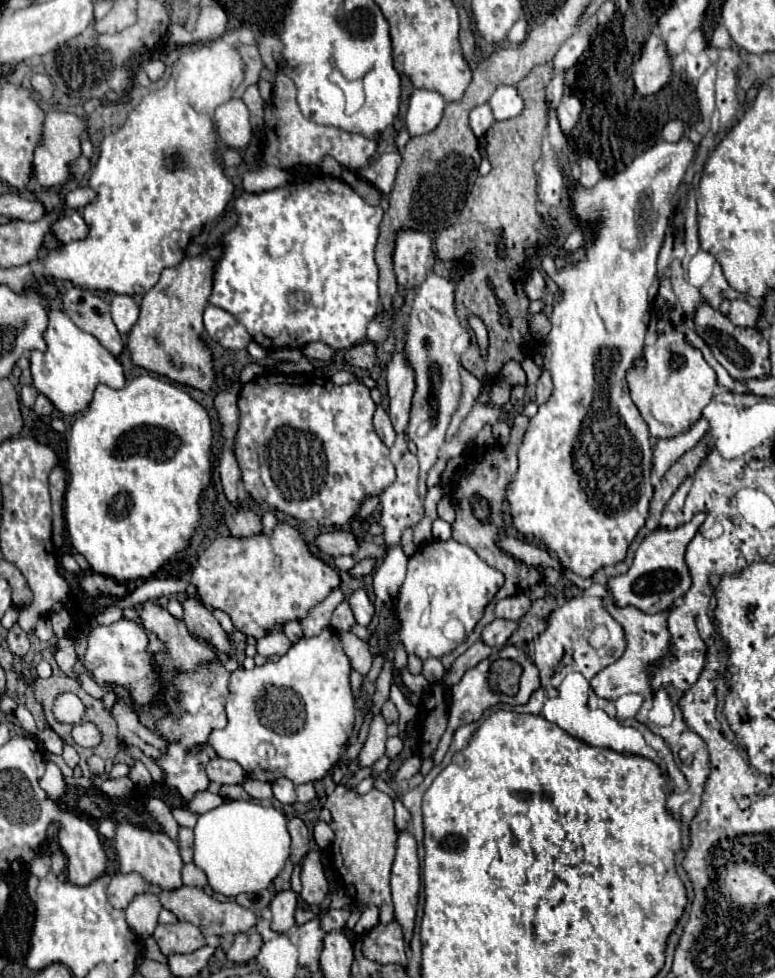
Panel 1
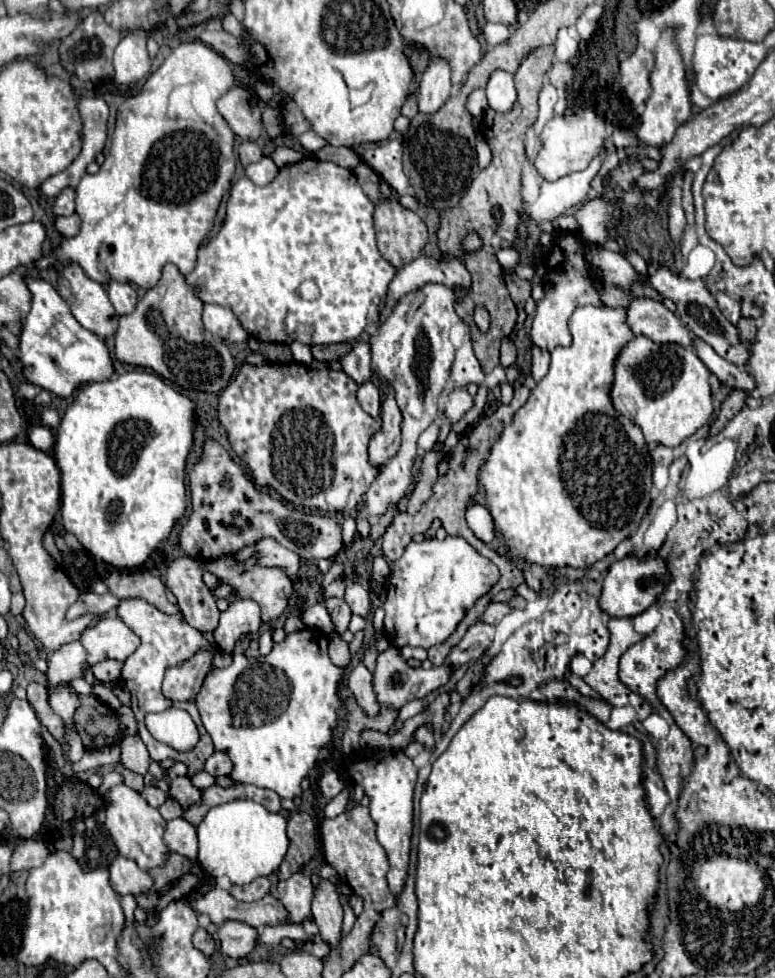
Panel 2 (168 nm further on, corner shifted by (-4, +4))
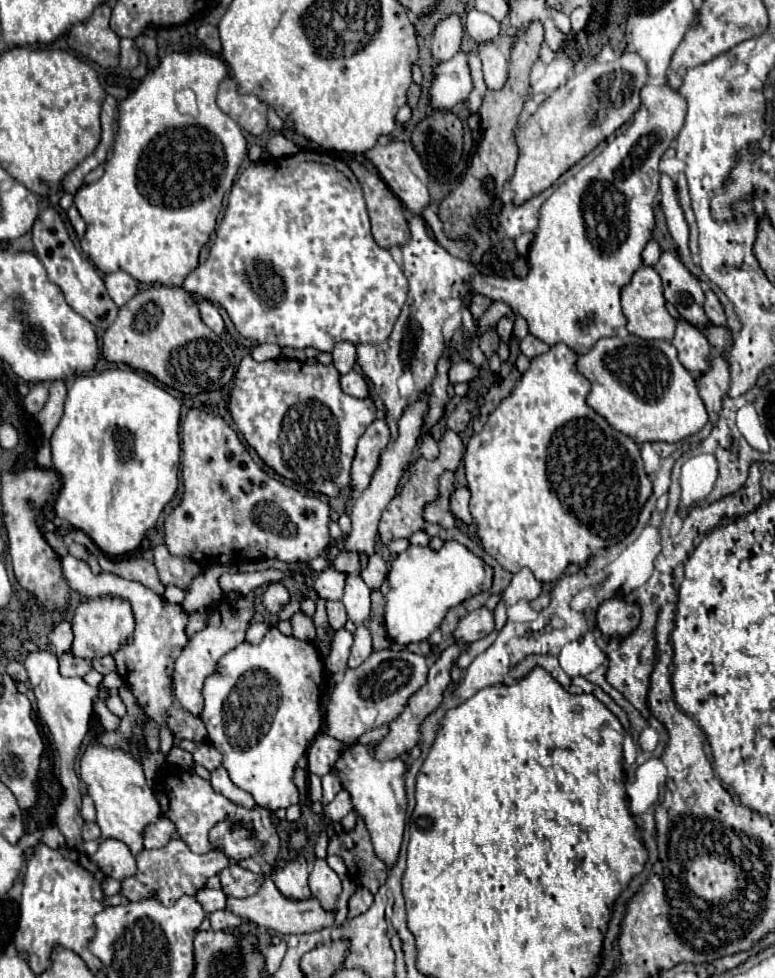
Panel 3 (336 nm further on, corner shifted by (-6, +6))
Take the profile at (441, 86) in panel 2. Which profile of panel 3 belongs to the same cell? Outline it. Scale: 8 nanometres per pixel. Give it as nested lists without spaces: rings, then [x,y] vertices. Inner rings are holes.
[[[449,14],[443,18],[433,32],[431,38],[431,54],[433,62],[443,62],[453,58],[461,48],[461,36],[463,36],[463,24],[459,14]]]

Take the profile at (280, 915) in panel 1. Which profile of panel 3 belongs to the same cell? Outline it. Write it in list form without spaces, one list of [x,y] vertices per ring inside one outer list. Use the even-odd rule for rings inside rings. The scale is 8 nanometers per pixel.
[[[297,856],[285,868],[275,868],[273,872],[273,880],[281,890],[281,894],[293,900],[311,898],[307,876],[309,876],[309,868],[303,856]]]

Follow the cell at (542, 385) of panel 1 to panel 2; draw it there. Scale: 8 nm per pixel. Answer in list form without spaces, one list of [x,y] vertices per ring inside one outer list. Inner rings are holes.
[[[533,346],[533,368],[531,368],[531,376],[535,378],[535,382],[539,382],[539,380],[547,374],[549,362],[551,362],[549,352],[547,352],[547,350],[541,350],[541,348],[537,348],[537,346]]]

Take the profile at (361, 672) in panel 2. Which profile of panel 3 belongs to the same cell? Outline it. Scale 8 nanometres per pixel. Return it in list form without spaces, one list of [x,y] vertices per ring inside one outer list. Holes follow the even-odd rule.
[[[359,624],[353,632],[353,646],[351,646],[351,656],[349,656],[349,666],[357,668],[363,660],[369,658],[371,654],[371,632],[365,624]]]

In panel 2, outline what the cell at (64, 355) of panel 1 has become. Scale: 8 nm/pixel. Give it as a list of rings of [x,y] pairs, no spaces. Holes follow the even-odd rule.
[[[27,280],[33,302],[31,310],[23,320],[23,328],[19,334],[19,352],[23,362],[23,376],[61,398],[69,398],[79,386],[85,382],[101,382],[113,376],[113,360],[103,340],[99,340],[93,332],[85,330],[75,316],[71,314],[67,302],[57,294],[57,290],[45,280]],[[57,324],[61,324],[63,334],[59,334]]]

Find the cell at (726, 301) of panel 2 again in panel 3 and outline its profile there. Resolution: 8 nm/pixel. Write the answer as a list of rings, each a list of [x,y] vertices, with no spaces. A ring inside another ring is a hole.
[[[705,286],[705,304],[703,304],[705,312],[707,312],[707,318],[715,324],[715,326],[723,326],[725,324],[725,312],[723,312],[723,306],[719,304],[719,298],[715,296],[715,292]]]

